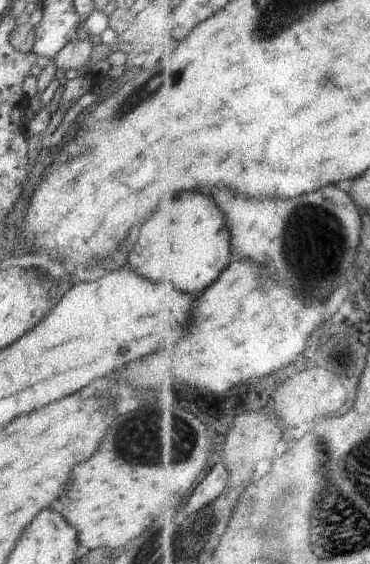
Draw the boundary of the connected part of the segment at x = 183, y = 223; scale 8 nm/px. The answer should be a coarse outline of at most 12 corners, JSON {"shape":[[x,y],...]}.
{"shape":[[184,191],[148,217],[128,261],[206,291],[232,263],[216,201]]}

